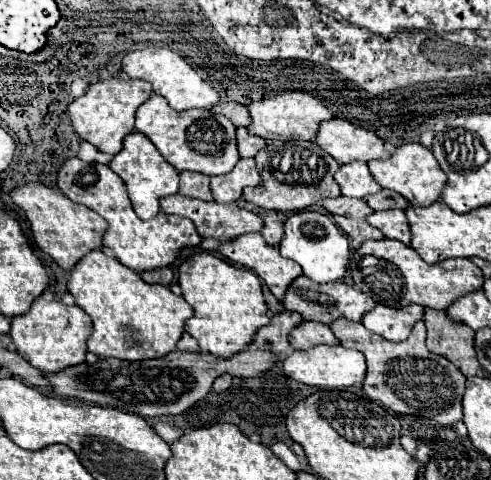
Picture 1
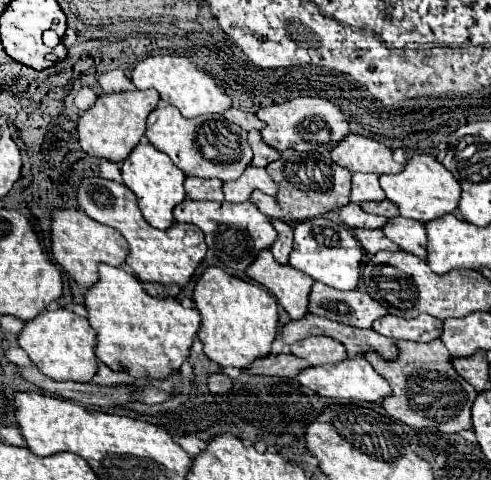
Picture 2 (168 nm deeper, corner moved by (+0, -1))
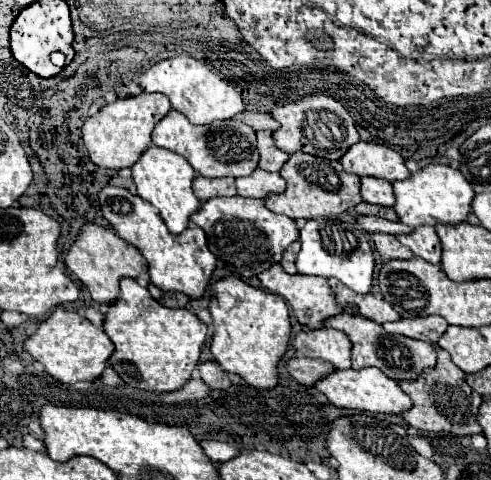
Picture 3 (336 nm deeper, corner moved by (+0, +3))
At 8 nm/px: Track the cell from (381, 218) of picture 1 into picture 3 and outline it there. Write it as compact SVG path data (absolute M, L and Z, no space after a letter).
M418 226L410 234L398 234L398 242L408 246L414 256L424 258L426 262L440 264L440 240L436 236L436 230L432 226Z

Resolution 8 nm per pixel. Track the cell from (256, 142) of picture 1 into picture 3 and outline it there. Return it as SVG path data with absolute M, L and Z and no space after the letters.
M260 130L260 132L256 132L256 136L258 136L258 154L260 154L258 168L262 168L266 172L278 172L290 156L286 152L282 152L280 148L276 148L270 130Z

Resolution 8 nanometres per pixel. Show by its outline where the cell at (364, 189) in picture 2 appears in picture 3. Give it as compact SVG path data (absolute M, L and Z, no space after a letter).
M360 178L360 190L362 190L362 200L370 204L394 206L394 194L390 182L382 182L380 178Z

